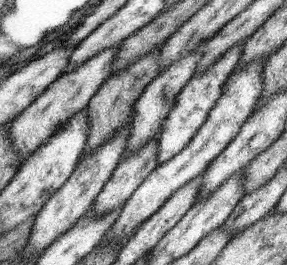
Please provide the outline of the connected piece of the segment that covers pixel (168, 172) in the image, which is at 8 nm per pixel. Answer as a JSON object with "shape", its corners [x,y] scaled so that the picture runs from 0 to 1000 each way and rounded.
{"shape":[[[934,208],[892,215],[885,230],[864,238],[861,253],[840,253],[833,268],[805,279],[774,325],[777,355],[770,370],[749,389],[718,460],[683,494],[666,532],[610,592],[554,619],[526,645],[432,766],[415,819],[362,894],[373,913],[401,921],[408,906],[449,891],[509,826],[554,796],[613,721],[624,721],[666,675],[704,660],[721,626],[791,555],[794,540],[805,540],[805,528],[833,502],[847,464],[895,408],[902,366],[916,351],[913,275],[930,219]]]}

